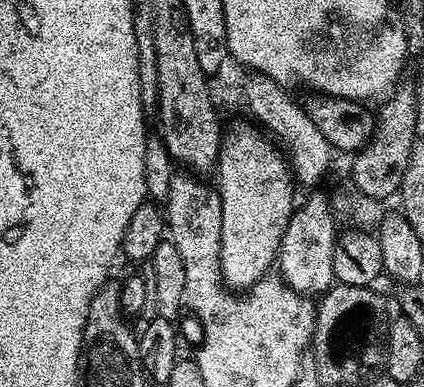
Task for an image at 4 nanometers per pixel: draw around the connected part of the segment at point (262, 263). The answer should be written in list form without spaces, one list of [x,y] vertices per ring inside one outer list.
[[[246,121],[226,127],[223,143],[219,146],[219,161],[214,168],[214,173],[219,174],[217,189],[221,200],[221,272],[224,283],[236,292],[249,290],[257,280],[268,275],[270,266],[272,269],[276,265],[285,228],[289,228],[291,215],[297,209],[297,183],[286,153],[270,137],[263,138],[264,131],[254,121]]]

